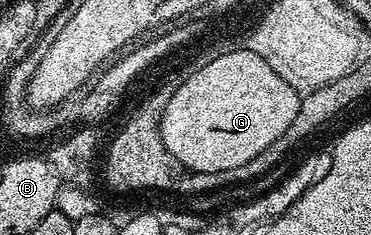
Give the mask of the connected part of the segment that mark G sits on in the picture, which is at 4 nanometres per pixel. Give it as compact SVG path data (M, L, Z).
M248 49L228 52L198 68L173 92L160 121L160 138L171 155L187 169L197 173L225 172L247 164L253 156L265 152L273 140L281 137L285 128L293 124L300 101L300 91L285 84L285 80L281 80L261 56Z

